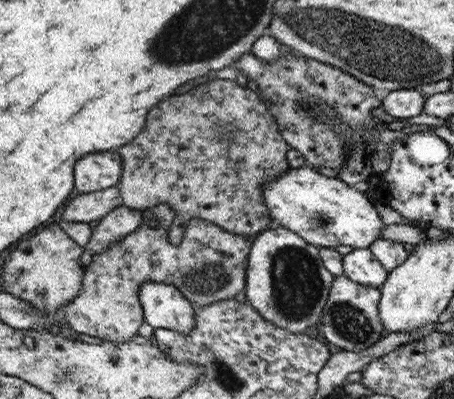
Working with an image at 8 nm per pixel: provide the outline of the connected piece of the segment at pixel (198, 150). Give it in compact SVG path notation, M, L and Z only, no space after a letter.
M212 80L190 89L184 95L171 95L171 99L163 99L154 107L147 114L141 134L117 149L122 157L122 179L107 189L77 194L63 209L61 221L89 223L103 219L119 206L147 210L167 204L179 212L175 227L171 227L171 243L183 242L191 218L215 223L224 231L235 234L256 234L272 227L271 215L263 203L261 190L265 182L279 178L289 169L286 159L289 149L260 95L235 80Z

